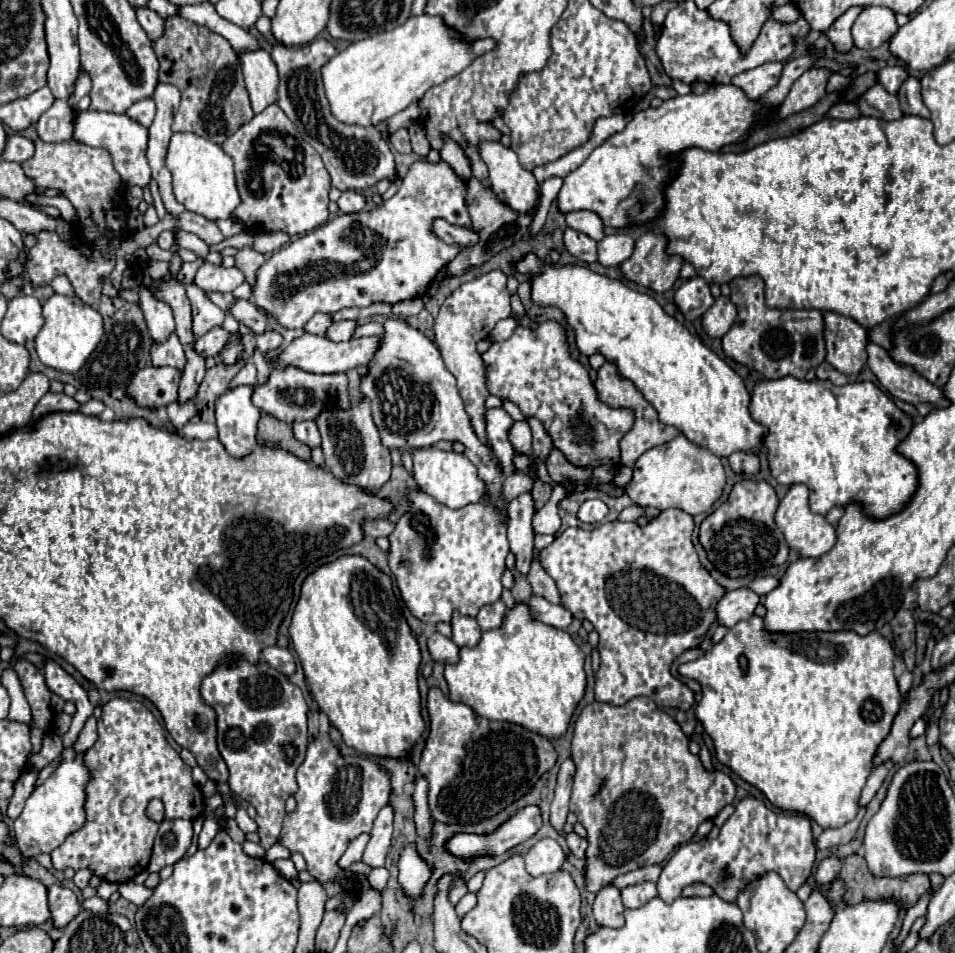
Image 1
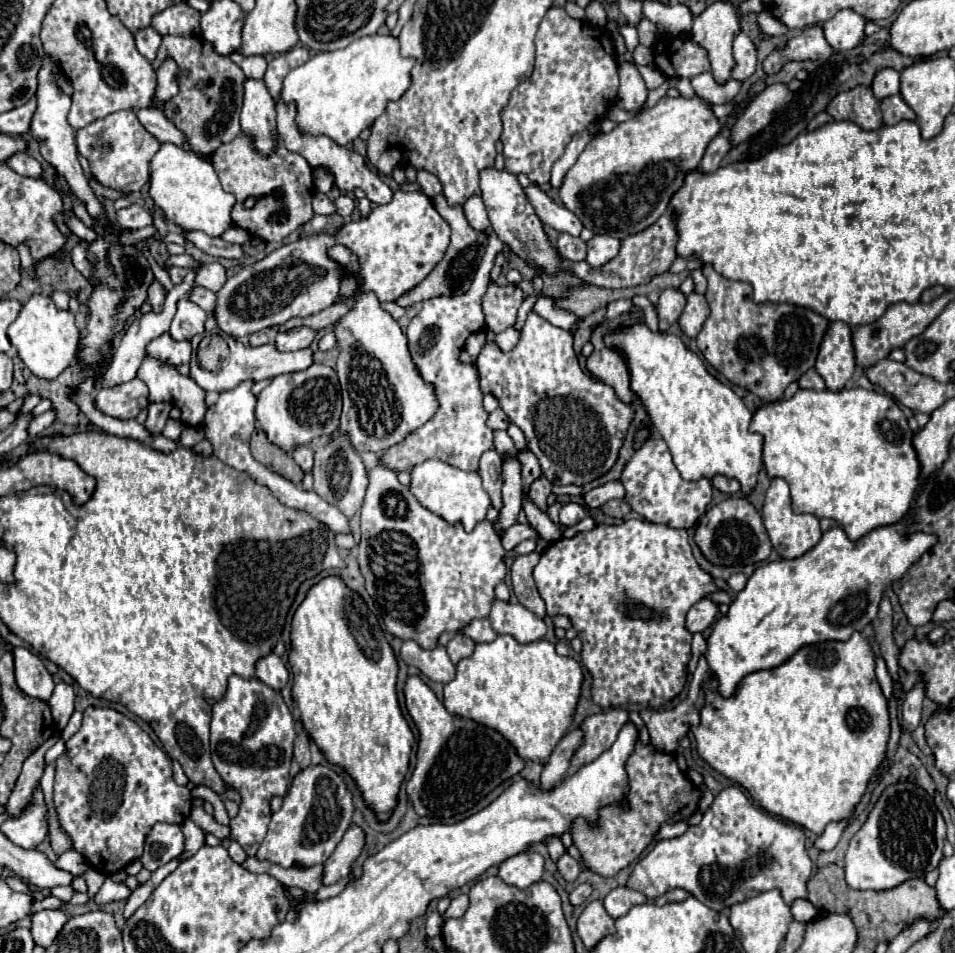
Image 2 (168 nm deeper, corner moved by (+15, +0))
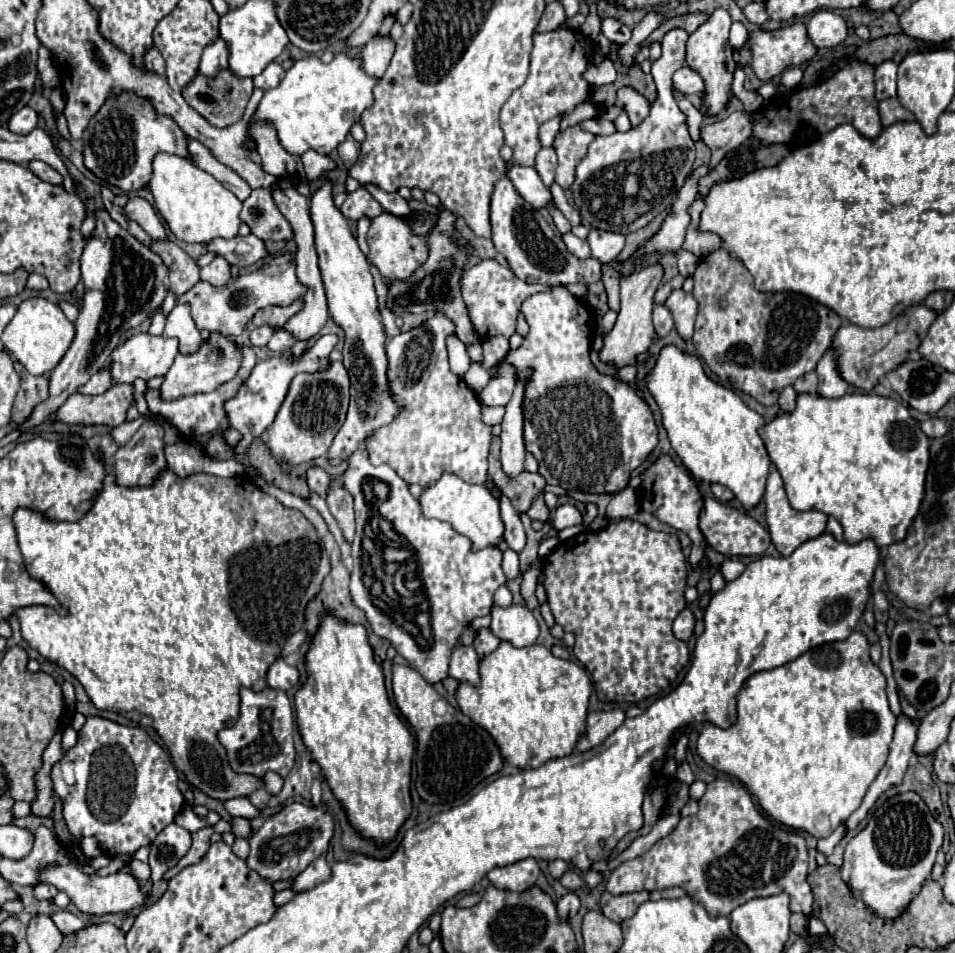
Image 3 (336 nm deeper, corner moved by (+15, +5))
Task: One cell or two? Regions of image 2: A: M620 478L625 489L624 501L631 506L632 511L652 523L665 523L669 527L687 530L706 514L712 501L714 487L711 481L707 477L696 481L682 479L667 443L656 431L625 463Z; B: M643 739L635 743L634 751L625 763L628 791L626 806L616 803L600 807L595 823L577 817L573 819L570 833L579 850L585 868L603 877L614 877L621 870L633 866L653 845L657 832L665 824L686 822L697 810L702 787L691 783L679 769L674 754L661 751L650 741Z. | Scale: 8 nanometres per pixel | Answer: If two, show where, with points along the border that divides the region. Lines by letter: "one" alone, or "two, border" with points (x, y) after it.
A: one
B: one

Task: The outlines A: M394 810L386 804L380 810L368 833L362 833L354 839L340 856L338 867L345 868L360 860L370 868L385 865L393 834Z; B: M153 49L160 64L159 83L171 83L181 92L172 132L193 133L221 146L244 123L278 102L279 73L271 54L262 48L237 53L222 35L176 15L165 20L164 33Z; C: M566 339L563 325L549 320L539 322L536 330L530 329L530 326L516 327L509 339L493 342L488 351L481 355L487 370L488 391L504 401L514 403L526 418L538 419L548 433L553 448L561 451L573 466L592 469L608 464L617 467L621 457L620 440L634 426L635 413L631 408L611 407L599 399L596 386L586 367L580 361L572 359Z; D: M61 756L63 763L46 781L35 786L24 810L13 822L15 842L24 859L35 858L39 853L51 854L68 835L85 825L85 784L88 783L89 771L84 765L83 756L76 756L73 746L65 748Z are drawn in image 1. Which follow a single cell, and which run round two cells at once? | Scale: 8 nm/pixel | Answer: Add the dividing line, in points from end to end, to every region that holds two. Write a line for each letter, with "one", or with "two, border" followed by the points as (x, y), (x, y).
A: two, border (368, 833), (368, 840), (364, 845), (360, 859)
B: two, border (237, 53), (236, 56), (241, 67), (251, 109), (255, 114)
C: one
D: one

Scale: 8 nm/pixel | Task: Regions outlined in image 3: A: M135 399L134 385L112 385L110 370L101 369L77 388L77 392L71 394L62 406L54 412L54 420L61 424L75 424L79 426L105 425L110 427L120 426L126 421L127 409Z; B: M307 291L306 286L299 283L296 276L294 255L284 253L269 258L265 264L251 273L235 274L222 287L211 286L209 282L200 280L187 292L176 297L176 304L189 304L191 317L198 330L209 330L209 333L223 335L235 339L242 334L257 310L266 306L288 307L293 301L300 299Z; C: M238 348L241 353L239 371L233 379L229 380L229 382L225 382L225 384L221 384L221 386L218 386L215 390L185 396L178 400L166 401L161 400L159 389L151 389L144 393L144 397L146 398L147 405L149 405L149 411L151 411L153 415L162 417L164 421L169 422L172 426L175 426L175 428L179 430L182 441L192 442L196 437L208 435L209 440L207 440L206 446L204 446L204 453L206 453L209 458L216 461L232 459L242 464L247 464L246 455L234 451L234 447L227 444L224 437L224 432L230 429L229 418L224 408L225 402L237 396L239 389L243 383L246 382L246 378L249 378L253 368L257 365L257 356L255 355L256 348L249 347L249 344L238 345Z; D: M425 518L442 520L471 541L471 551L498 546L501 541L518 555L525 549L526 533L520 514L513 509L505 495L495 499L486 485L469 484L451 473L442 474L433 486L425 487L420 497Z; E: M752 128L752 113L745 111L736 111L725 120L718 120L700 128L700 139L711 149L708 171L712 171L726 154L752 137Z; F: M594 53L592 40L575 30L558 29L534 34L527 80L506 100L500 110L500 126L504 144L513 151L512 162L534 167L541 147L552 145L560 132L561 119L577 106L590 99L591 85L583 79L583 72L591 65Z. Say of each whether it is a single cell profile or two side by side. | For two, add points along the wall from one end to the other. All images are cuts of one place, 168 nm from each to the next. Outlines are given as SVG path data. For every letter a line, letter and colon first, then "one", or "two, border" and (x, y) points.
A: two, border (112, 385), (96, 395), (77, 392)
B: one
C: one
D: two, border (500, 499), (498, 504), (500, 517), (504, 524), (504, 540)
E: one
F: two, border (564, 115), (560, 114), (551, 117), (539, 128), (537, 136), (542, 146)

